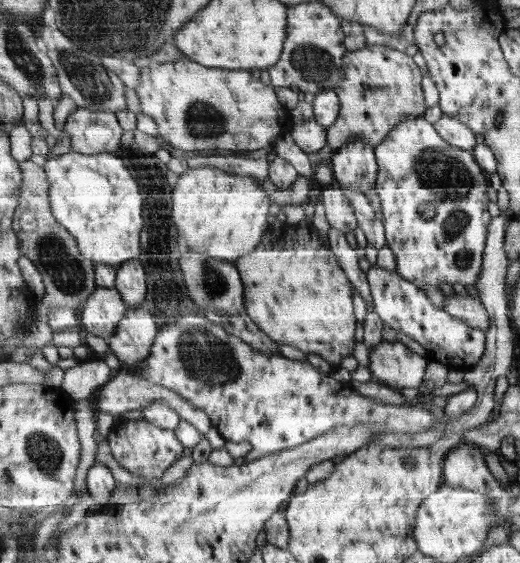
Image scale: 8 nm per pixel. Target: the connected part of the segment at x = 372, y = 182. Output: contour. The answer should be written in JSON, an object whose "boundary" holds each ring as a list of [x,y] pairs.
{"boundary":[[[356,137],[336,152],[331,161],[333,176],[344,190],[366,193],[378,188],[380,168],[374,145]]]}

